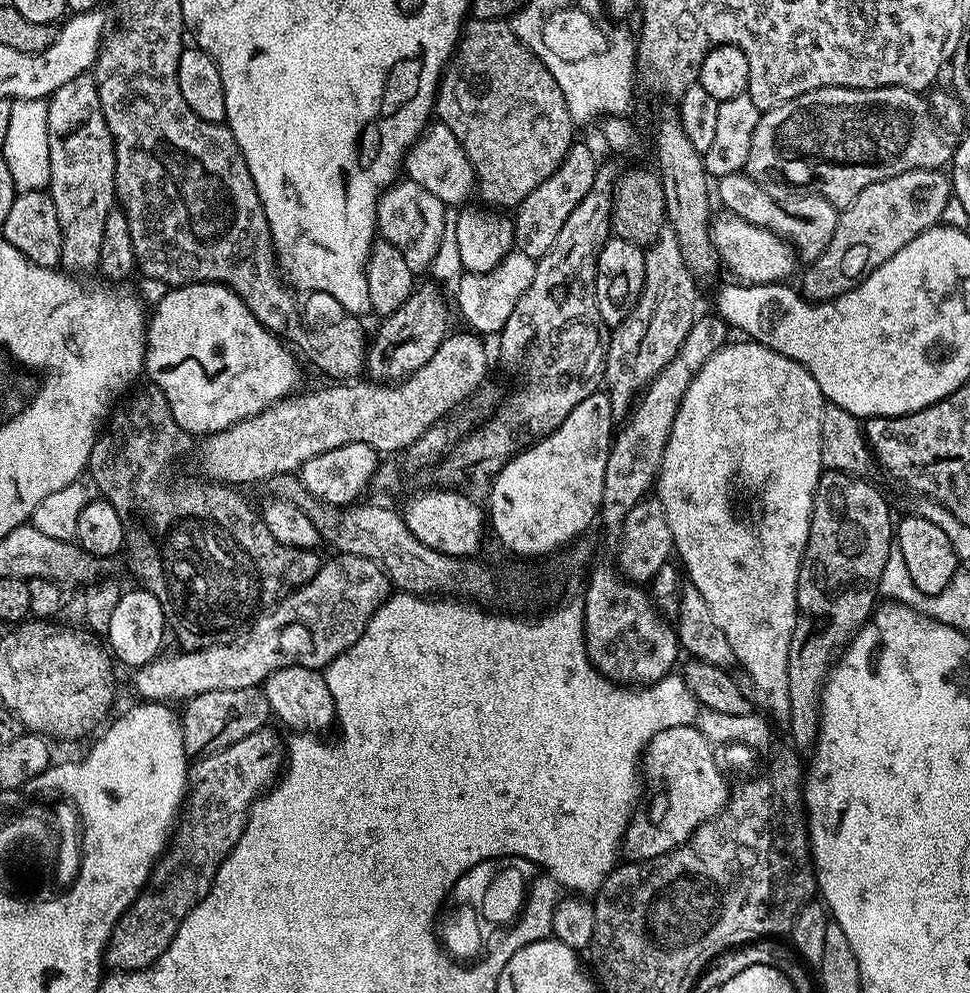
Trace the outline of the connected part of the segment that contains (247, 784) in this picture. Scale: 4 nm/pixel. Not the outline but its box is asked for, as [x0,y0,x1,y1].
[104,726,285,972]

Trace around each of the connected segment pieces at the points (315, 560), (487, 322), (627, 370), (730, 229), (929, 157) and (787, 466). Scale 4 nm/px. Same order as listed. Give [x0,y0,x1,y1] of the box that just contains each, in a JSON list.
[[86,386,321,629],[455,250,537,334],[604,230,698,421],[712,215,798,284],[744,88,953,210],[654,342,826,726]]

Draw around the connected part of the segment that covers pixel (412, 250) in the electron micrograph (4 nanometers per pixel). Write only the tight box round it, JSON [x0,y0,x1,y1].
[376,178,446,274]

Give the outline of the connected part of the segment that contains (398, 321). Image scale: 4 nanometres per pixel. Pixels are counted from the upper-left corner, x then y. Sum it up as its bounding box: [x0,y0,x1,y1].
[367,284,449,378]

